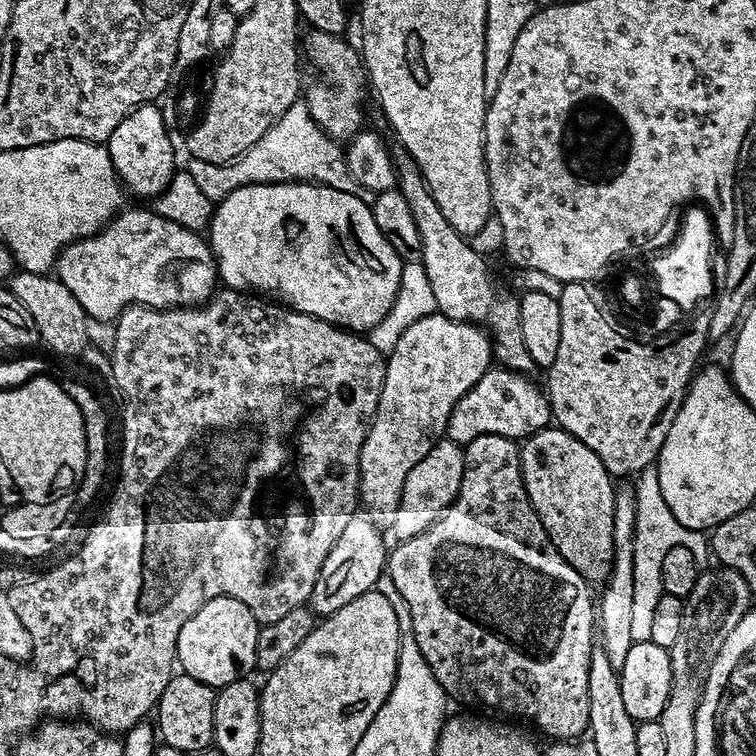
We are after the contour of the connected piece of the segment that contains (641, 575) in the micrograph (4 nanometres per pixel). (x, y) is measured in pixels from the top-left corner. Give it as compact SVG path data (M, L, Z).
M655 467L635 477L636 521L634 522L634 542L632 558L634 560L634 603L630 621L630 638L650 640L650 629L654 618L654 609L658 606L658 598L665 596L662 586L662 558L666 558L666 550L684 544L697 554L709 551L710 544L704 532L689 532L670 514L670 506L666 506L666 498L662 498L662 486L658 486L658 474Z

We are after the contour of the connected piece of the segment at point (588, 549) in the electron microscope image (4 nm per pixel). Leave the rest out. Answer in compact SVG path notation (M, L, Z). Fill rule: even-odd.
M559 426L543 428L527 437L520 448L520 472L524 475L524 489L528 491L528 500L534 506L546 534L552 545L584 575L585 580L603 581L612 567L612 527L614 526L614 498L616 488L613 477L609 476L606 466L578 438L574 438Z

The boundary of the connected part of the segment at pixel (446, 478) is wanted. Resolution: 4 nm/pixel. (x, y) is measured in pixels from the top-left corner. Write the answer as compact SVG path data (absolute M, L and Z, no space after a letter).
M447 438L437 440L430 454L426 454L426 458L422 458L422 462L418 462L410 474L406 474L406 486L402 486L400 504L390 517L395 539L409 540L414 534L429 528L455 502L463 477L464 448Z

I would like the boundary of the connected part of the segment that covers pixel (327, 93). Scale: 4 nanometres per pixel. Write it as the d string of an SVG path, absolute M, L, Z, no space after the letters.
M308 30L302 36L302 56L312 67L312 77L307 77L302 88L302 99L307 104L314 122L334 141L347 142L352 140L365 127L364 124L364 99L370 96L368 73L364 70L361 53L355 47L347 44L344 36L326 34L322 30Z

